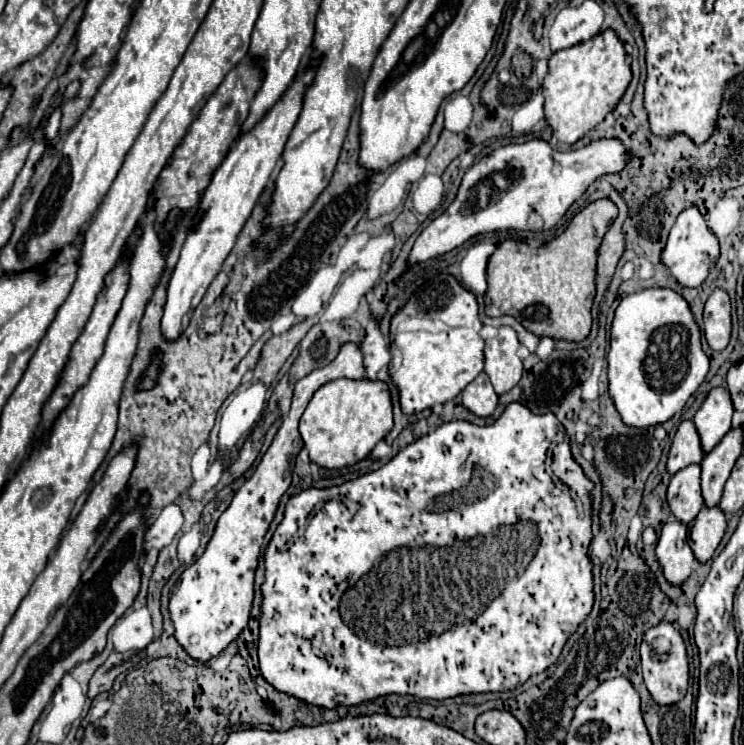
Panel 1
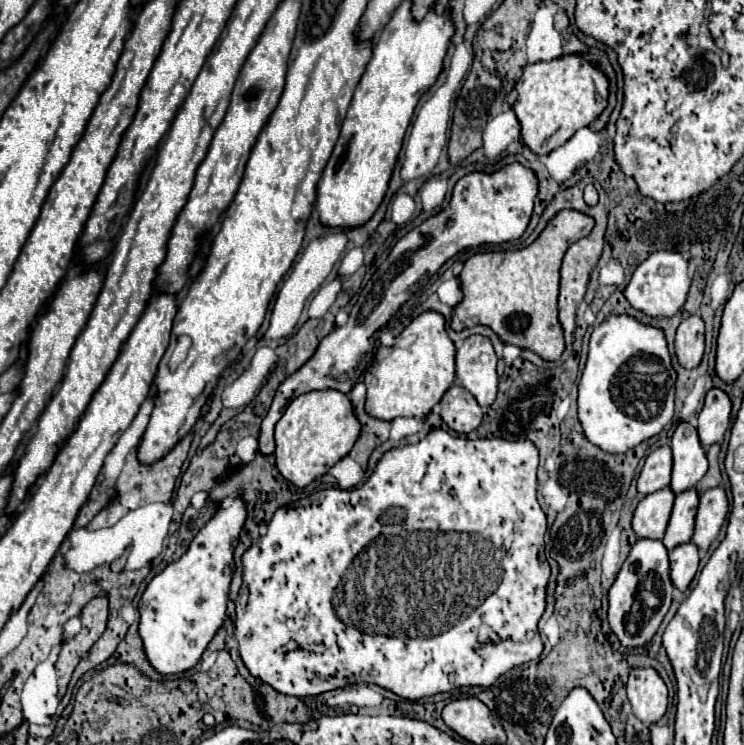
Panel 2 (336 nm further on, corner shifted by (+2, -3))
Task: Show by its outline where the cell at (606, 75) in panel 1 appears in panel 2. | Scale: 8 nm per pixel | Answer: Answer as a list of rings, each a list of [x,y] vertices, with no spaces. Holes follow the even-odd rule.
[[[563,55],[555,61],[525,65],[523,75],[515,83],[515,91],[517,101],[513,103],[513,111],[521,123],[521,141],[541,157],[561,147],[577,129],[587,127],[601,115],[607,107],[609,81],[579,55]]]

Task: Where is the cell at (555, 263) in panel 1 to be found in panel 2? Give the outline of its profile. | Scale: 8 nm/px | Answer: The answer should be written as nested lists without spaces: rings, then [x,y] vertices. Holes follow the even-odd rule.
[[[565,209],[559,211],[525,249],[471,255],[459,273],[463,299],[453,309],[451,329],[463,331],[473,325],[487,325],[503,343],[529,349],[545,361],[557,361],[565,349],[563,329],[557,321],[561,259],[571,243],[591,233],[593,225],[595,221],[591,217]]]

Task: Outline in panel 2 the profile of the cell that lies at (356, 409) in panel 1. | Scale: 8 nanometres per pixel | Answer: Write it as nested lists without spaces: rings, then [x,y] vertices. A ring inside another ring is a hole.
[[[325,389],[299,395],[287,405],[275,425],[275,467],[289,483],[307,487],[351,451],[359,431],[361,425],[345,393]]]

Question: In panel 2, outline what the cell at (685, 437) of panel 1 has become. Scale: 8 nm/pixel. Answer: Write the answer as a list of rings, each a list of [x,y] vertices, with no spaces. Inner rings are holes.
[[[659,447],[657,451],[653,451],[645,459],[645,465],[639,473],[637,491],[641,495],[649,495],[659,489],[665,489],[671,481],[671,467],[673,467],[673,459],[669,447]]]

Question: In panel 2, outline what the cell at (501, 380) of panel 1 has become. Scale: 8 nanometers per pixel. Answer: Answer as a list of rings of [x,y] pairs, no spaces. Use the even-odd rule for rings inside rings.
[[[471,335],[465,339],[455,355],[455,377],[483,409],[495,401],[499,381],[497,355],[487,337]]]

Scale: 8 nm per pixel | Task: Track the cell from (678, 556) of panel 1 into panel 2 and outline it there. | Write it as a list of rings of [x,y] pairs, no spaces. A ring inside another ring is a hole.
[[[639,539],[625,559],[621,571],[615,577],[607,593],[607,621],[621,647],[639,649],[645,647],[657,633],[665,613],[669,611],[673,595],[673,583],[669,579],[669,557],[661,541]]]

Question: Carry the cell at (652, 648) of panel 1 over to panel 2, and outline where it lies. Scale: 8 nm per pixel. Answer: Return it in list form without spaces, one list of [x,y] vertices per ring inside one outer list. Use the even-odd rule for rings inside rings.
[[[651,667],[631,671],[627,697],[633,715],[643,723],[657,723],[667,711],[667,687],[659,673]]]

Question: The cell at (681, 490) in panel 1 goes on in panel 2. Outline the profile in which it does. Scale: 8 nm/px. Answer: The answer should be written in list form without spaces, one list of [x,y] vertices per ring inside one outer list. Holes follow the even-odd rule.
[[[669,487],[645,495],[633,513],[631,527],[635,535],[639,539],[663,539],[665,527],[669,523],[669,513],[673,509],[673,501],[675,495]]]

